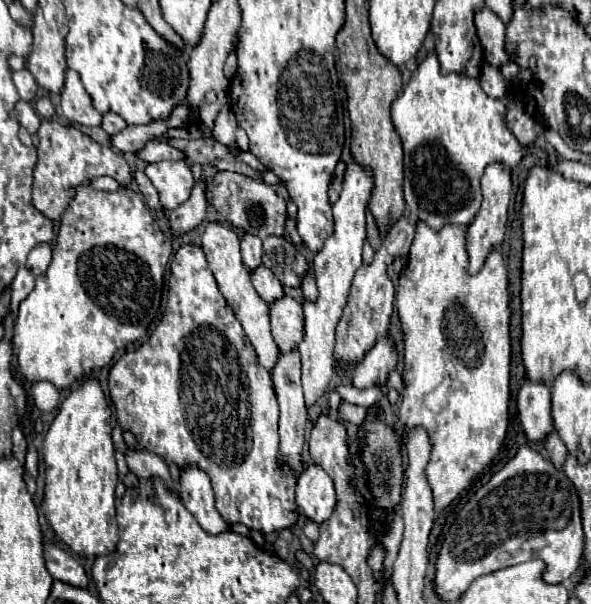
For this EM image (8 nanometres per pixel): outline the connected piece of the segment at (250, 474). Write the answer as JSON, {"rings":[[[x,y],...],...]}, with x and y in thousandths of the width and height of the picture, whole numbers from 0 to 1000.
{"rings":[[[310,406],[296,419],[283,515],[252,565],[232,581],[212,584],[188,608],[184,654],[198,677],[201,707],[222,714],[245,747],[269,753],[279,767],[293,767],[303,776],[333,773],[354,786],[364,813],[364,839],[381,866],[411,866],[418,876],[435,876],[445,886],[503,866],[499,790],[492,803],[482,793],[492,786],[479,786],[469,773],[472,671],[459,621],[435,601],[431,578],[394,512],[371,485],[340,409]]]}

